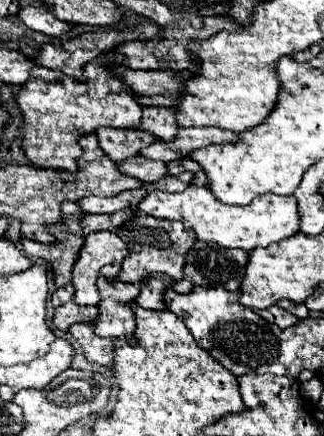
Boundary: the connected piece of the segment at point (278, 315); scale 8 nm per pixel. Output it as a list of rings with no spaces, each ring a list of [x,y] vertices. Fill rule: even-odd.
[[[279,305],[269,307],[269,309],[265,309],[265,311],[257,311],[257,313],[259,313],[263,319],[267,319],[267,321],[271,321],[271,323],[279,325],[281,329],[293,327],[293,325],[299,321],[299,317],[297,317],[297,315],[293,315],[293,313],[285,311],[285,309],[281,309]]]

